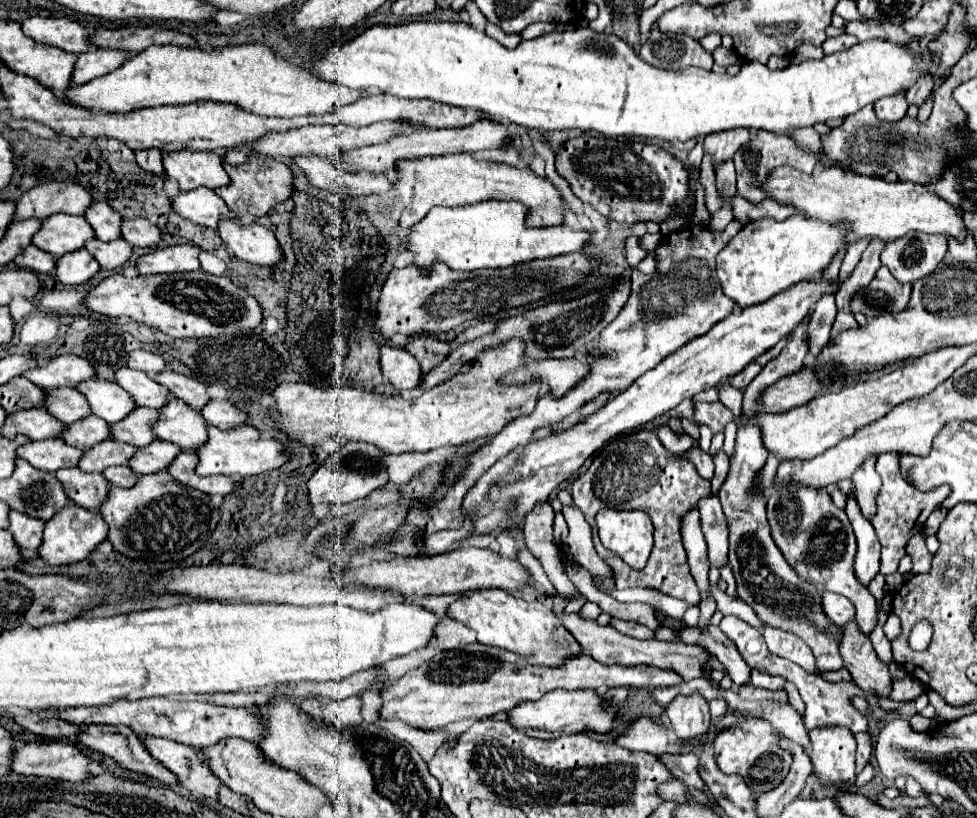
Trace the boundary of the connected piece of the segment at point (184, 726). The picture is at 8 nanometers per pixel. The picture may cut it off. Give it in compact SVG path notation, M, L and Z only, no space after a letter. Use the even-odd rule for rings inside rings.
M152 697L152 699L138 699L126 701L120 699L112 705L98 705L98 707L76 707L76 709L62 709L60 717L68 723L76 725L126 725L140 735L156 735L166 737L190 747L204 747L214 745L224 737L242 737L246 741L258 741L264 735L262 719L248 711L248 709L228 709L218 707L212 703L202 703L196 699L186 697Z

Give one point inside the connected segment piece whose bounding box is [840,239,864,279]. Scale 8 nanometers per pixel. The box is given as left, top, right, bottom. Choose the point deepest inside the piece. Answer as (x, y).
(854, 251)

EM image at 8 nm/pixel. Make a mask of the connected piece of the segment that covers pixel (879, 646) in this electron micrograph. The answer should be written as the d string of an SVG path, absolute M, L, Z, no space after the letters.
M878 607L878 623L876 623L876 629L870 633L870 641L872 641L872 645L874 645L874 651L878 653L878 657L880 657L884 663L894 663L894 661L892 661L890 641L886 638L886 635L884 635L884 631L882 631L886 619L888 619L888 613L886 613L882 607Z

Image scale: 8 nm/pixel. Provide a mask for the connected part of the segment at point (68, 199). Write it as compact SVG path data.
M72 181L42 183L26 191L20 197L20 201L16 201L14 221L30 218L42 221L54 213L84 215L90 203L92 203L92 197L82 185L76 185Z

